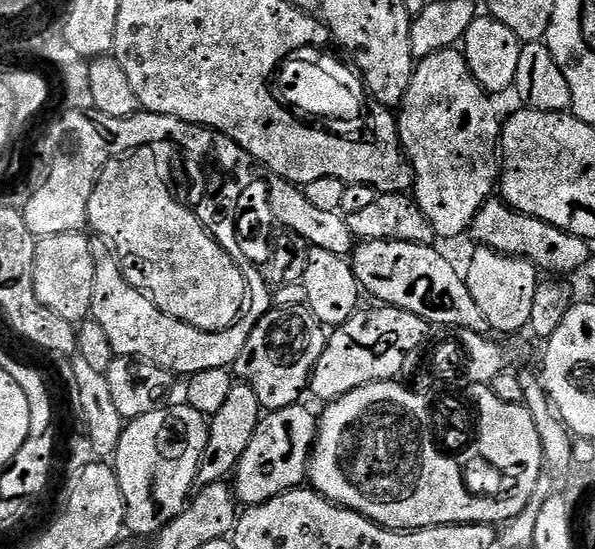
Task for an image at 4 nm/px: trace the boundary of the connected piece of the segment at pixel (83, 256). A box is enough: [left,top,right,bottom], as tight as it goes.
[34,231,96,324]

